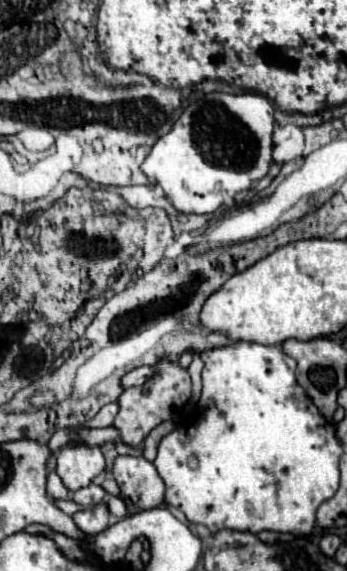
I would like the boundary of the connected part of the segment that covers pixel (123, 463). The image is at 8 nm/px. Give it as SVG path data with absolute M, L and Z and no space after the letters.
M117 457L113 465L113 477L121 489L121 495L127 497L137 509L153 509L165 503L165 483L155 465L145 457Z

